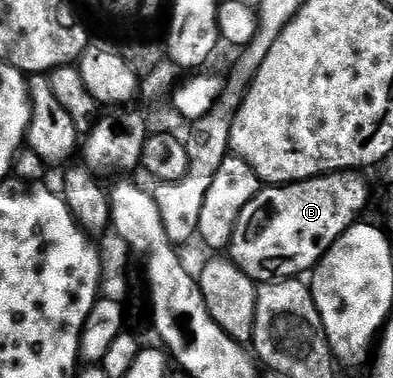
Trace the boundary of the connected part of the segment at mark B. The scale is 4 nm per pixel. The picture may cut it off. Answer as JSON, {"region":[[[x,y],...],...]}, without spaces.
{"region":[[[348,169],[345,171],[330,171],[324,175],[316,175],[313,179],[304,179],[298,183],[283,183],[280,185],[262,186],[261,192],[251,201],[251,205],[247,205],[247,209],[243,209],[243,213],[239,213],[239,221],[235,221],[235,233],[231,237],[227,248],[228,258],[239,269],[243,269],[243,273],[247,273],[247,277],[251,277],[258,284],[272,283],[275,279],[292,279],[301,277],[312,272],[313,268],[321,262],[321,258],[327,253],[327,249],[331,249],[334,241],[350,227],[352,223],[358,222],[362,218],[361,210],[369,203],[369,183],[364,179],[362,172],[357,169]]]}

